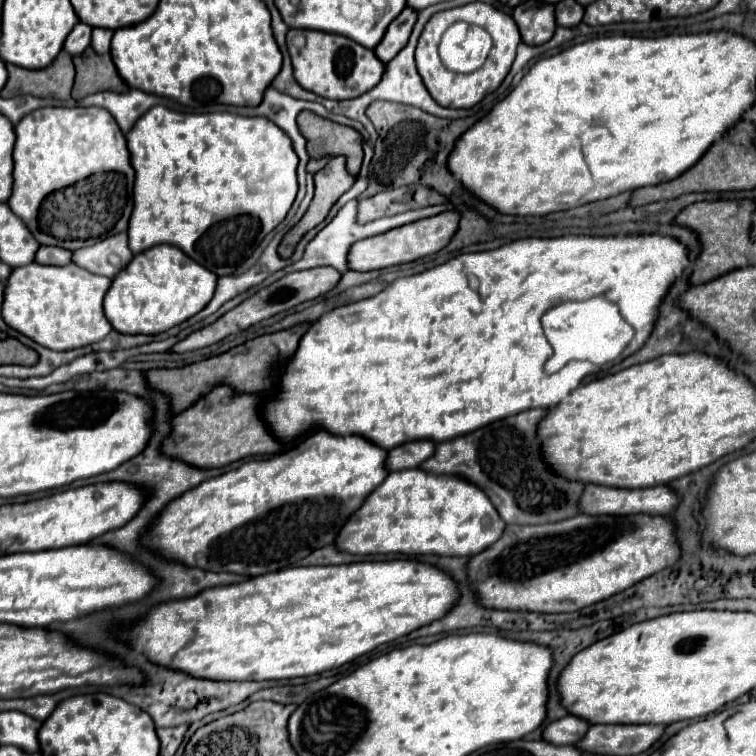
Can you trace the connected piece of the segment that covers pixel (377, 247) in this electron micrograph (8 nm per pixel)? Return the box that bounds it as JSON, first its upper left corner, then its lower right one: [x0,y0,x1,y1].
[349,210,461,272]

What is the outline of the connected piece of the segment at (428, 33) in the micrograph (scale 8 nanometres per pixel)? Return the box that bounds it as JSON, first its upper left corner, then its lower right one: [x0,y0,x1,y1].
[415,2,521,108]

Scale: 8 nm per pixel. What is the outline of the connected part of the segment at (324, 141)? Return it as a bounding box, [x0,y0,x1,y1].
[297,110,363,176]

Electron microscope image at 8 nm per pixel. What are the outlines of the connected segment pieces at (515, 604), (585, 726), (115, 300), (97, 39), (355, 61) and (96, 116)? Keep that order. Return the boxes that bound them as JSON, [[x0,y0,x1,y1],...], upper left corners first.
[[469,514,683,612],[543,714,591,744],[103,244,217,335],[91,28,113,54],[287,30,383,100],[7,108,135,250]]

